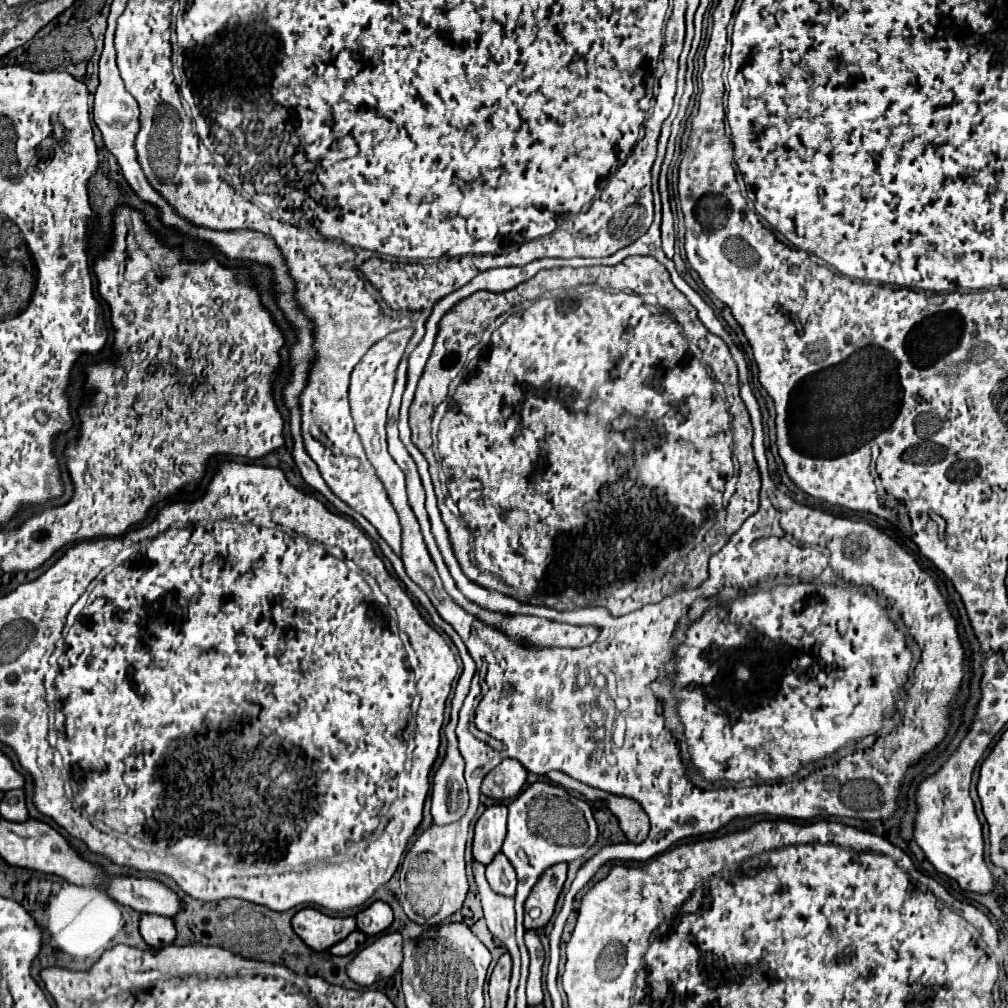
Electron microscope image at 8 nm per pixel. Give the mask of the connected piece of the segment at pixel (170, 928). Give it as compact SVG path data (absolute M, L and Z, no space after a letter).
M141 913L139 931L141 931L145 943L149 947L153 947L153 949L161 949L161 947L169 945L175 939L175 923L173 923L173 919L161 917L161 915Z

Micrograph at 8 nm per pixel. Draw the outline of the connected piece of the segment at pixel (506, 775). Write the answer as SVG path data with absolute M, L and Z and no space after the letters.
M503 759L483 781L481 793L493 799L511 799L515 797L527 779L527 769L515 759Z

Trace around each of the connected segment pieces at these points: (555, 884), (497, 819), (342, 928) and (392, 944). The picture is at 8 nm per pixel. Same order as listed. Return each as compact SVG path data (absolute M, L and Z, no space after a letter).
M553 865L553 869L547 869L545 877L537 881L533 893L529 893L525 901L525 929L541 929L551 919L565 875L567 865Z
M493 805L487 807L485 813L475 823L473 837L473 857L487 865L499 851L505 839L505 823L507 823L507 807Z
M305 907L293 917L293 931L315 951L325 951L355 929L355 917L329 917L319 909Z
M397 931L381 935L375 943L361 949L347 965L347 975L361 987L369 987L377 979L391 977L401 965L403 937Z

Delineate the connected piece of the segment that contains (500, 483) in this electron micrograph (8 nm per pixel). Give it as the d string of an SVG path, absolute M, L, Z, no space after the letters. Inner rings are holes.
M627 257L621 263L613 266L598 265L543 269L541 273L537 273L535 277L531 277L529 281L517 285L511 291L505 291L505 293L477 291L477 293L469 295L467 299L461 299L453 309L449 309L443 315L441 323L439 323L433 353L431 353L427 365L425 365L425 373L421 375L421 381L419 381L417 391L415 391L415 399L413 399L411 409L409 409L409 425L411 425L411 431L413 431L413 443L425 455L425 459L429 463L429 473L433 477L433 485L437 485L439 463L435 461L435 453L433 453L431 415L433 415L435 407L447 397L449 383L467 365L469 349L479 342L485 343L485 333L487 333L488 345L485 345L485 349L481 349L481 357L477 357L475 367L457 385L457 389L451 397L451 403L449 403L449 407L447 407L447 411L441 419L439 433L437 433L437 441L439 441L437 449L439 449L439 455L441 455L443 471L447 475L449 495L455 501L455 505L459 507L461 517L467 521L467 527L469 527L471 535L475 537L475 559L481 565L481 569L489 571L491 575L501 577L515 591L529 595L531 599L527 597L527 603L553 607L557 611L573 611L575 607L605 607L613 617L637 611L645 603L657 603L657 601L669 597L669 593L675 593L677 589L695 589L695 587L699 587L709 577L709 573L707 573L709 557L713 553L721 551L721 547L727 543L727 539L741 527L741 523L747 517L757 513L761 477L759 477L757 463L753 459L753 449L751 449L753 427L751 427L751 421L749 421L749 413L747 413L747 409L745 409L745 405L739 397L737 365L733 363L727 345L717 335L713 335L705 329L705 325L697 317L697 311L691 307L689 301L685 299L685 295L679 289L675 289L675 285L671 283L669 271L661 263L657 263L653 257ZM625 407L637 407L639 409L639 419L633 413L627 413ZM729 414L733 431L733 455L739 461L737 493L731 497L729 505L725 507L727 517L723 521L715 523L713 529L709 529L707 533L683 533L685 537L681 539L681 533L677 533L677 521L697 521L697 525L701 525L701 521L705 521L705 517L713 517L713 513L721 511L725 483L733 475ZM641 565L645 565L645 569L649 569L649 577L641 575L641 579L637 579L637 573L643 571Z

